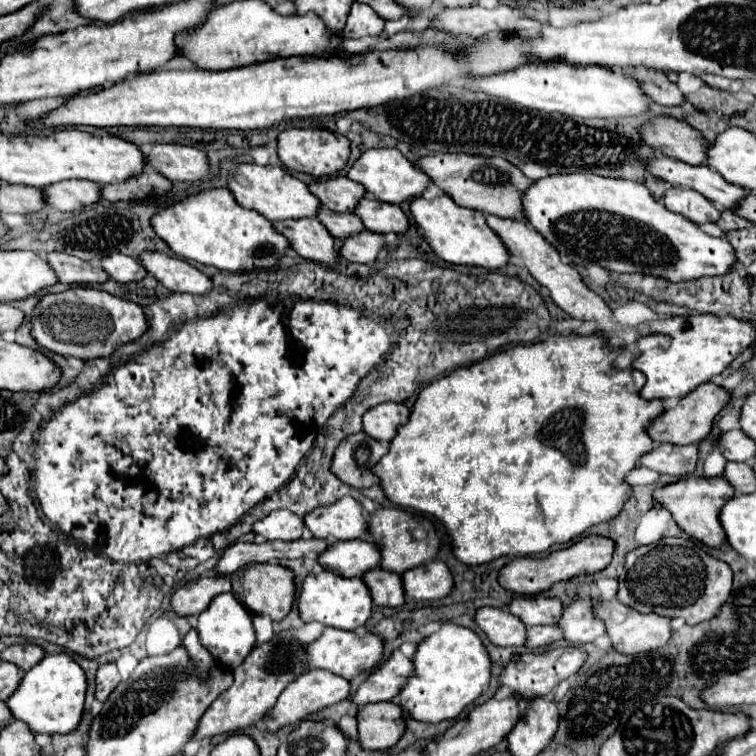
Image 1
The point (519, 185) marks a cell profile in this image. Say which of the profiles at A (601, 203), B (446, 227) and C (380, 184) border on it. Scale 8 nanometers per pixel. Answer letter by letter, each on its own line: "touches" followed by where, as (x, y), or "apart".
A: touches (520, 201)
B: touches (463, 206)
C: touches (422, 171)

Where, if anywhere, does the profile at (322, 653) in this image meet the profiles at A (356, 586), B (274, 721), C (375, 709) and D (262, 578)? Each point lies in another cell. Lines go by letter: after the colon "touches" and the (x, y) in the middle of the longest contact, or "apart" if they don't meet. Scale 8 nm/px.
A: touches (339, 629)
B: touches (331, 671)
C: apart
D: apart

